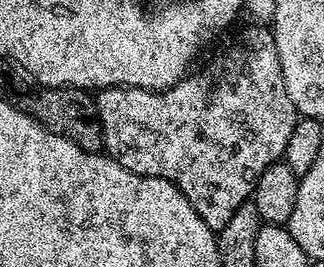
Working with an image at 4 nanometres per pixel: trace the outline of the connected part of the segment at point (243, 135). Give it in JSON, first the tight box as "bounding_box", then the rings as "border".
{"bounding_box":[94,23,297,231],"border":[[[259,23],[252,26],[240,35],[236,45],[217,54],[204,69],[188,72],[171,89],[156,91],[114,85],[112,89],[98,90],[94,98],[106,156],[137,175],[173,182],[213,231],[223,229],[233,211],[252,200],[257,179],[282,158],[297,122],[293,99],[285,91],[274,32]]]}

